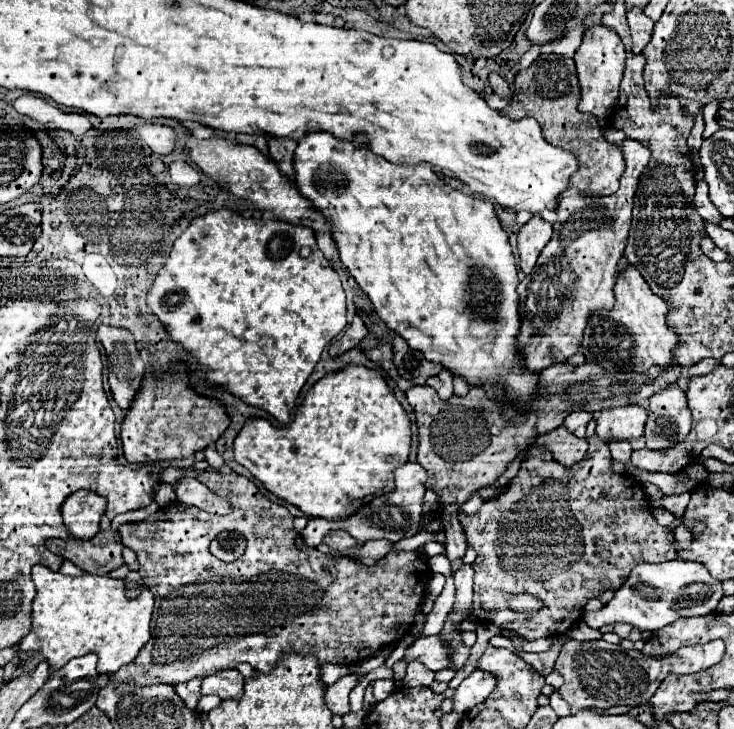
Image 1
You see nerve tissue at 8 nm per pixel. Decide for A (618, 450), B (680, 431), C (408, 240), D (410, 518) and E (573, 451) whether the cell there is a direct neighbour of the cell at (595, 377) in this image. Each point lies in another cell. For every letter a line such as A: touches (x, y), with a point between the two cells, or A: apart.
A: apart
B: touches (661, 389)
C: touches (519, 399)
D: touches (426, 472)
E: touches (549, 431)

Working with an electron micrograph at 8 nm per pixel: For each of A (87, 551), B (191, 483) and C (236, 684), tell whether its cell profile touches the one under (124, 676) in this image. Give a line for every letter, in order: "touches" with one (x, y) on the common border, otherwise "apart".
A: touches (121, 538)
B: touches (213, 492)
C: touches (218, 673)

